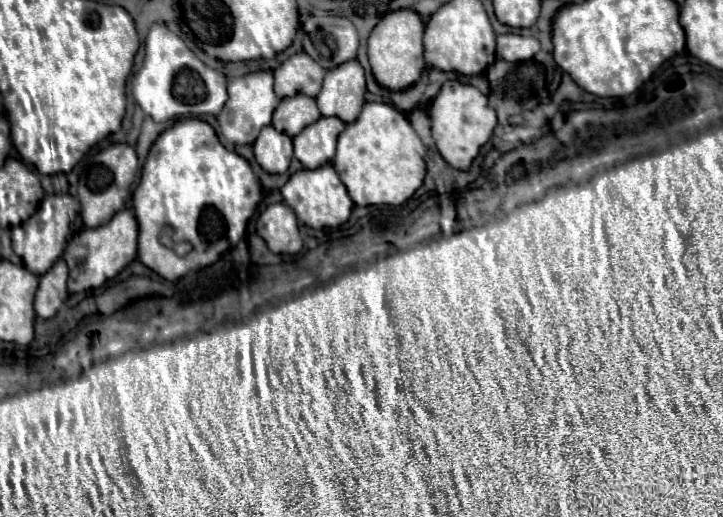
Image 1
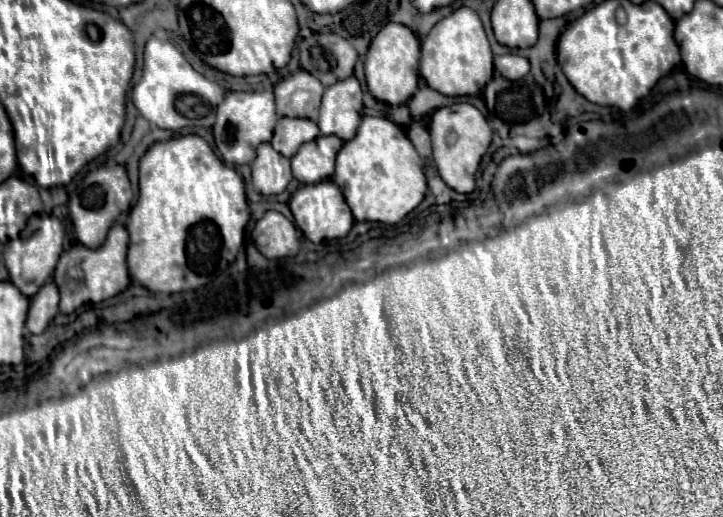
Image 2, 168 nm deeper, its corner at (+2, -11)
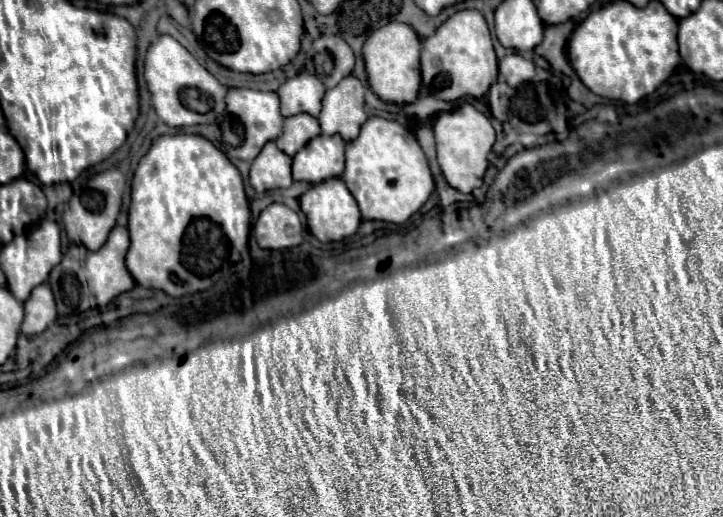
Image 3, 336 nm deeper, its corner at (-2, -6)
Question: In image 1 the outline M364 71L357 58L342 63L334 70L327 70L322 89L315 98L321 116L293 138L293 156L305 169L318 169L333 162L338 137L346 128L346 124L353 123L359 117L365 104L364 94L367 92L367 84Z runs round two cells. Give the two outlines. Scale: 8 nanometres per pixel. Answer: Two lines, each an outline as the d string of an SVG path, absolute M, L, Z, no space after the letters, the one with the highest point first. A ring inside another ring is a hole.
M357 58L342 63L334 70L327 70L322 89L315 98L321 116L338 117L345 124L353 123L359 117L365 104L364 94L367 92L364 71Z
M320 116L314 124L307 125L301 133L293 138L293 156L302 163L305 169L318 169L322 165L333 162L337 140L344 128L346 128L345 122L338 117Z

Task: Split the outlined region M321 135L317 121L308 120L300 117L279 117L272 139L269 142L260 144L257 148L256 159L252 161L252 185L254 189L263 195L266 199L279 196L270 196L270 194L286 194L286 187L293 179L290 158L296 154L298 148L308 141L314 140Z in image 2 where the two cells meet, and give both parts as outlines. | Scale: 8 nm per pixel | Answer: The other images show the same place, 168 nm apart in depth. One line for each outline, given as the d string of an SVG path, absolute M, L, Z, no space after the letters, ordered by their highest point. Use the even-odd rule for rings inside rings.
M279 117L269 144L280 152L281 156L290 159L302 144L314 140L319 135L321 132L317 121L300 117Z
M264 142L257 148L251 170L254 189L266 199L279 197L270 194L286 194L286 187L293 179L290 160L287 156L281 156L269 142Z

